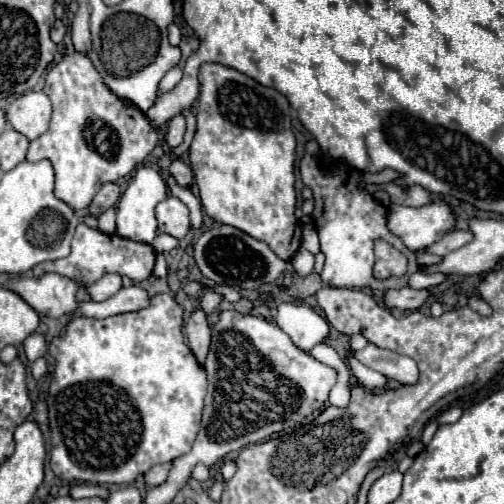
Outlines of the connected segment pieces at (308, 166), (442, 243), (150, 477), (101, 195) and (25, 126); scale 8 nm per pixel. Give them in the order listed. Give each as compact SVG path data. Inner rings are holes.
M310 141L306 145L306 157L300 163L300 175L302 175L302 181L314 193L316 207L314 207L312 217L316 223L316 231L320 235L322 253L326 255L324 269L320 273L324 283L328 283L330 287L350 287L350 289L372 287L372 289L380 289L380 291L394 289L394 287L406 287L408 277L412 273L416 273L420 269L420 265L416 263L414 253L410 249L406 249L402 245L402 241L388 231L386 207L376 203L374 197L364 191L362 177L356 169L352 169L348 165L340 165L340 163L330 169L322 169L314 157L316 153L318 153L318 145L316 145L316 141ZM376 239L388 241L392 247L402 251L402 255L406 255L406 259L408 259L406 275L390 277L390 279L382 279L382 281L374 277L372 267L374 267L374 241Z
M448 231L440 241L428 245L426 251L428 253L436 253L436 255L446 255L452 249L460 249L468 241L472 241L472 233L470 231Z
M164 463L164 465L154 465L152 469L148 469L148 473L144 473L146 485L152 487L152 485L162 483L166 479L166 473L170 471L170 467L172 467L172 463Z
M104 183L102 189L94 195L88 211L90 211L90 215L100 217L106 209L114 207L118 203L118 199L120 199L120 187L116 183Z
M30 91L18 97L6 111L8 123L26 135L30 141L48 129L52 117L52 103L44 91Z

